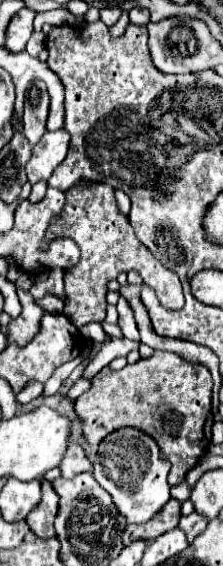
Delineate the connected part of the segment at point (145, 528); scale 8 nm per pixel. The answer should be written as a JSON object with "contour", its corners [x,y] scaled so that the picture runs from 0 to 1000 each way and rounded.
{"contour":[[[762,880],[762,887],[655,926],[574,926],[556,936],[556,947],[547,947],[556,965],[574,965],[583,958],[601,958],[619,951],[646,951],[646,954],[709,951],[717,943],[789,933],[807,922],[807,894],[816,894],[807,883]]]}

